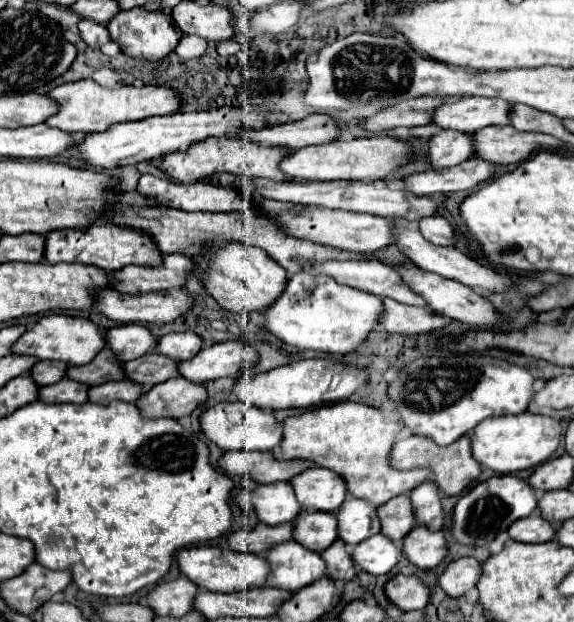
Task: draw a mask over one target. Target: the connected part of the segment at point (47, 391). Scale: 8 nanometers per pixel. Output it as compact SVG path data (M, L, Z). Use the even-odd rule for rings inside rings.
M63 377L53 385L39 387L39 401L43 403L85 403L89 387Z

